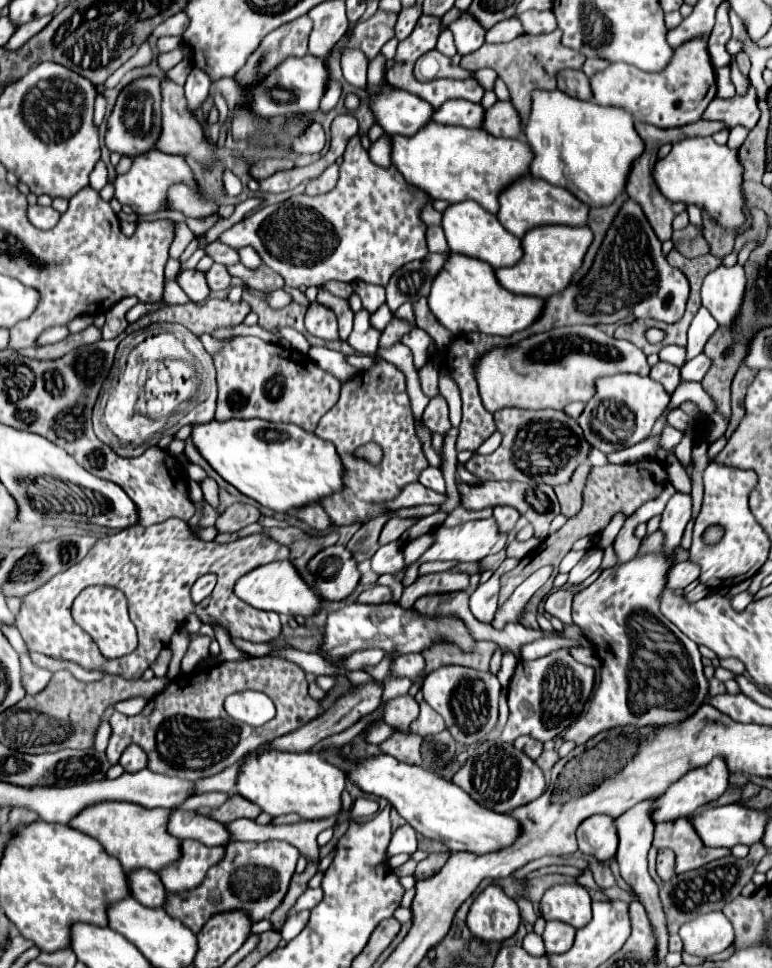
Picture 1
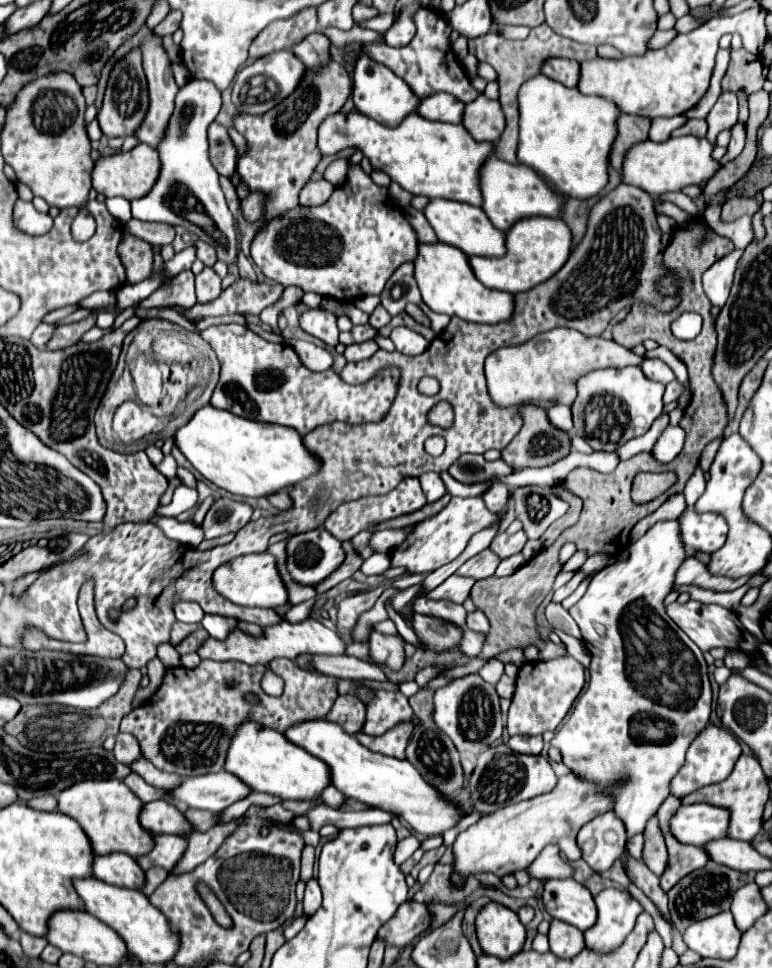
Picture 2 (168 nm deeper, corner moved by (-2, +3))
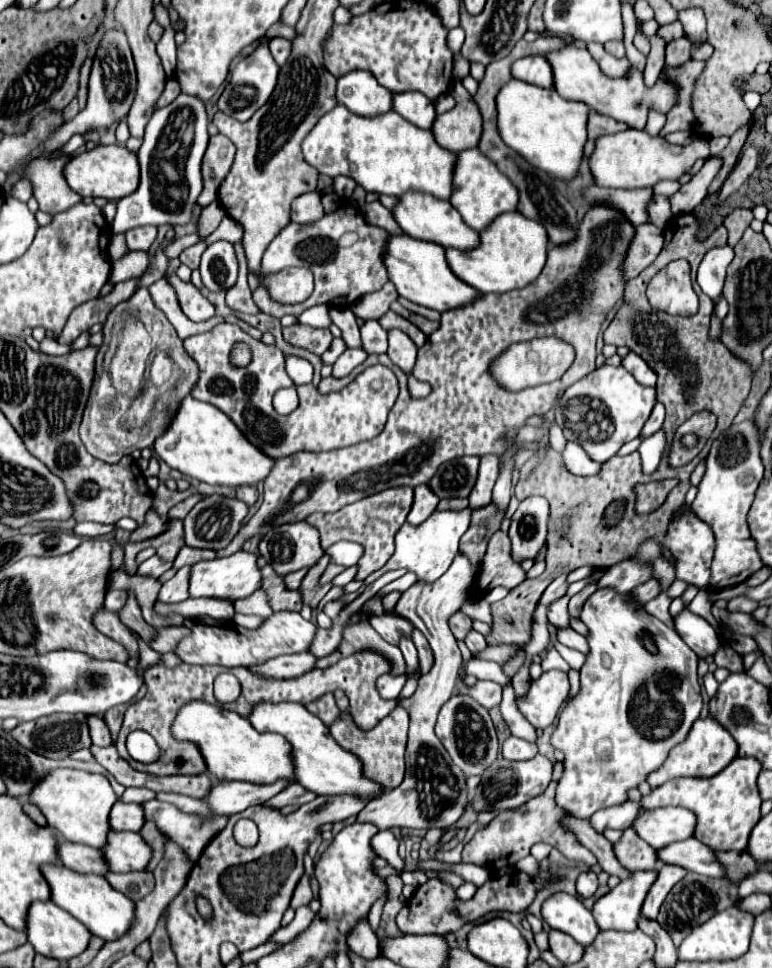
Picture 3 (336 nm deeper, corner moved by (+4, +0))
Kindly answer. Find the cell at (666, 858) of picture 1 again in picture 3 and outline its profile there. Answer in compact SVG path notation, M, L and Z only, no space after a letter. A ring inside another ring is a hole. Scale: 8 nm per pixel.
M634 828L624 830L624 836L618 844L614 844L614 852L624 868L630 872L636 870L654 870L658 866L658 850L646 844Z

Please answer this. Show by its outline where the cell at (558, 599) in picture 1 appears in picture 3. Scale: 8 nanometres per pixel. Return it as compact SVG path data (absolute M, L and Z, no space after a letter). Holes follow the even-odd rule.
M556 628L556 638L564 646L580 650L582 654L586 654L586 638L582 634L578 634L576 630L572 630L572 628Z

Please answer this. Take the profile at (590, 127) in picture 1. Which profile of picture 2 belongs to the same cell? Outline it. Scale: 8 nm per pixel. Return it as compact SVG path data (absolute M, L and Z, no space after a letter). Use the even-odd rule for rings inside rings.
M536 75L526 81L518 91L518 111L520 111L520 139L518 139L518 161L532 167L550 179L556 189L564 195L588 199L598 195L608 181L608 153L616 137L616 119L620 115L618 107L596 95L582 95L578 89L568 89L544 75Z

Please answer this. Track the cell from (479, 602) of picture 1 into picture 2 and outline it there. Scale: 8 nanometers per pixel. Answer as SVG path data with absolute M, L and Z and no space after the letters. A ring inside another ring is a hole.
M476 609L474 613L470 613L468 615L468 621L466 621L466 627L468 629L472 629L472 631L476 631L476 633L488 633L488 619L486 619L486 615L480 611L480 609Z

